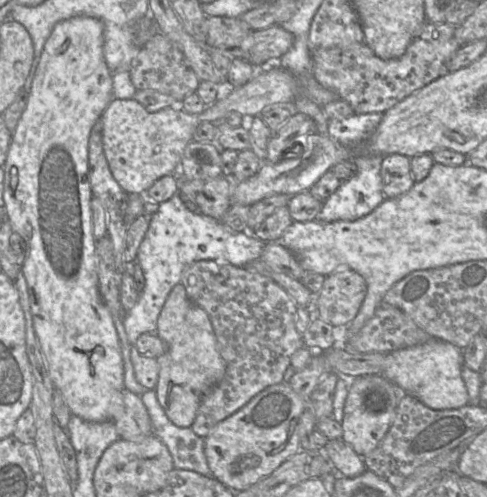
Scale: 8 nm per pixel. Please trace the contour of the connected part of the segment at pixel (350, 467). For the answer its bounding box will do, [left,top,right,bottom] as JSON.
[324,439,367,478]

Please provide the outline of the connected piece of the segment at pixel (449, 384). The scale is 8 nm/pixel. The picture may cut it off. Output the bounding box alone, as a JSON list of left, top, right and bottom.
[381,338,469,410]

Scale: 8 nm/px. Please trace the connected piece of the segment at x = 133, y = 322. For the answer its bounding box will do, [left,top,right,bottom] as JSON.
[123,193,267,346]

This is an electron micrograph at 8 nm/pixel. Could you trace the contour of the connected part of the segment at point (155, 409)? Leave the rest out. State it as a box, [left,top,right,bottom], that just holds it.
[140,389,213,477]

